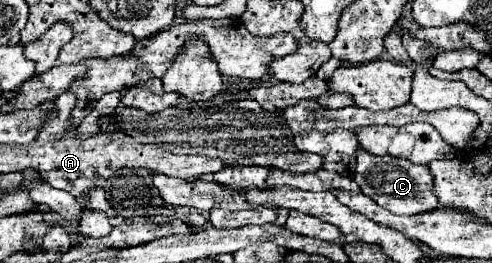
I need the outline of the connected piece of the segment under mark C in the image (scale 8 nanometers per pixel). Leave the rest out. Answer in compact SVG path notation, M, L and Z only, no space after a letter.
M358 148L356 184L366 196L370 196L376 204L390 210L392 214L422 214L426 210L438 208L438 196L434 194L434 176L430 174L428 166L414 164L406 158L372 156Z

